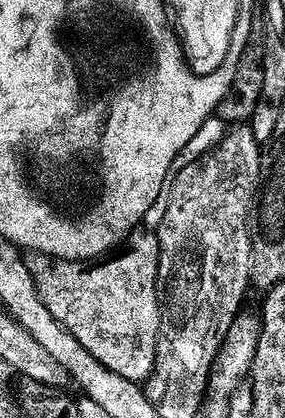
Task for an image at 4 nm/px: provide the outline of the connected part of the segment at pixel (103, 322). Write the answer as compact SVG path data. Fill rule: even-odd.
M136 229L129 236L130 243L128 251L94 261L55 260L40 251L27 251L22 260L51 316L81 341L96 364L126 379L143 381L155 364L155 342L159 340L159 294L155 288L159 236L151 229Z

